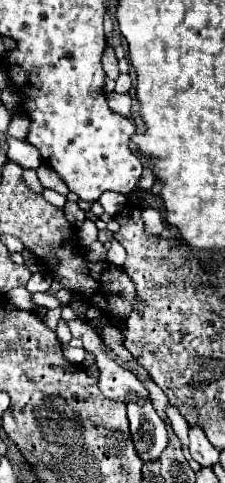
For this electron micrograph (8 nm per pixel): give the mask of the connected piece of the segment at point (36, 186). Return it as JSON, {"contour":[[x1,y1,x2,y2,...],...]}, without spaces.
{"contour":[[24,169,24,181,26,181,26,185,28,185,34,193,42,193,42,191,44,191,44,187,42,187,40,181,38,181,36,171,32,171,32,169]]}

